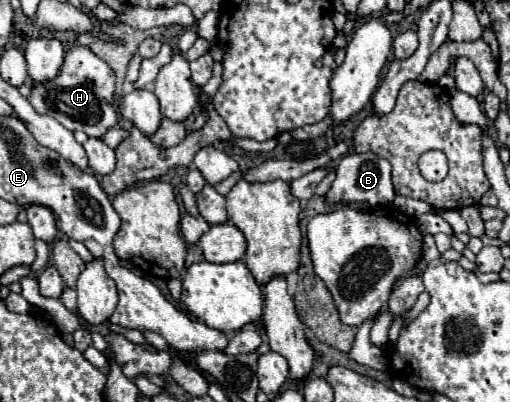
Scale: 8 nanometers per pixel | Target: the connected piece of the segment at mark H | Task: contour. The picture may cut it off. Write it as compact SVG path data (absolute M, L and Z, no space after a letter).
M72 45L66 53L62 71L56 79L34 85L28 99L38 113L50 115L60 121L68 131L84 131L88 137L102 137L110 127L118 123L114 109L114 73L98 59L88 47Z

